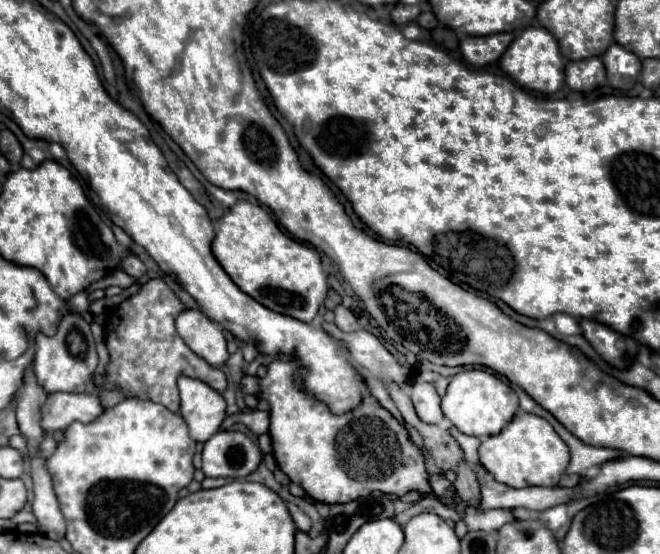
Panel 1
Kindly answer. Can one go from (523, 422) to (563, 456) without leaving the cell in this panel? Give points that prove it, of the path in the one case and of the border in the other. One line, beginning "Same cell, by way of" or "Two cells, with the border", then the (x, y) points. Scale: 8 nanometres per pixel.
Same cell, by way of (542, 445)

